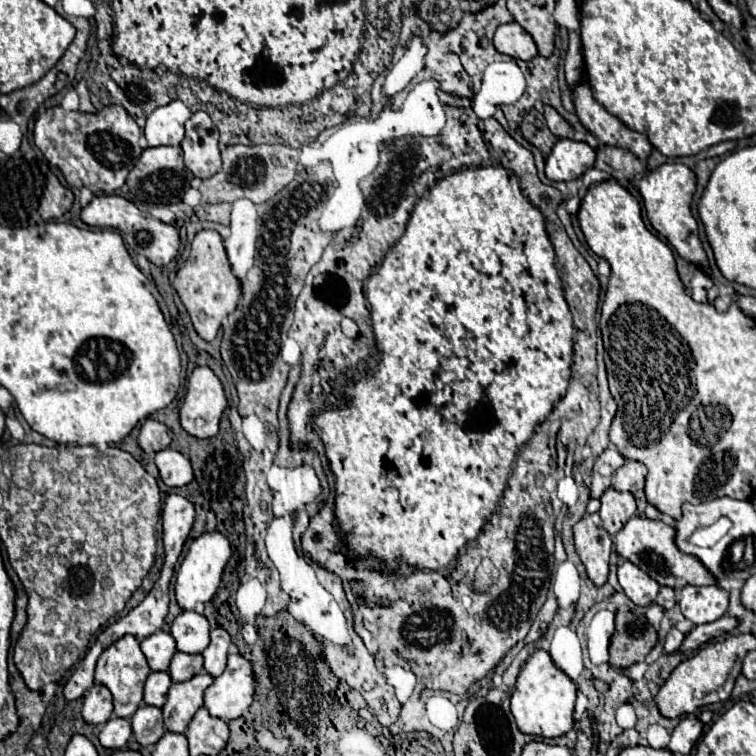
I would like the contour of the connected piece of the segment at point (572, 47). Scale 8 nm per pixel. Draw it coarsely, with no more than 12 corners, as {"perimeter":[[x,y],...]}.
{"perimeter":[[569,31],[565,57],[567,83],[573,87],[581,73],[579,31]]}

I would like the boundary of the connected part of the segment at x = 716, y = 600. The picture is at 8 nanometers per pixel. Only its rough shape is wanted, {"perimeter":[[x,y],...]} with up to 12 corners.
{"perimeter":[[717,585],[679,591],[681,613],[695,625],[727,613],[729,593]]}

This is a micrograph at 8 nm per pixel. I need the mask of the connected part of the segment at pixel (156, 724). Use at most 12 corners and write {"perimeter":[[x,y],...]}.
{"perimeter":[[141,705],[131,717],[133,735],[143,747],[165,733],[161,709]]}

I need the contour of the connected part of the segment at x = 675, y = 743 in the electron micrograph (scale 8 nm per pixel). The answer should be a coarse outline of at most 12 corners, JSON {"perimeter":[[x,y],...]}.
{"perimeter":[[697,717],[681,719],[667,749],[689,755],[703,725]]}

